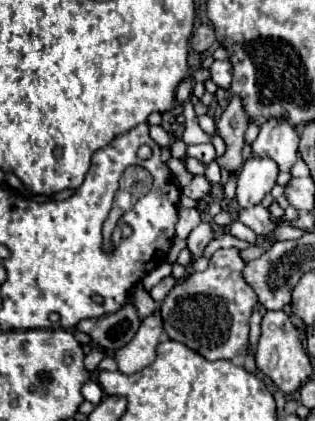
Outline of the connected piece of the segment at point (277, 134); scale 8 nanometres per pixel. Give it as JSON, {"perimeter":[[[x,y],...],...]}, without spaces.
{"perimeter":[[[269,120],[261,126],[257,140],[251,144],[253,156],[271,158],[277,162],[279,172],[291,172],[297,162],[299,136],[295,128],[289,128],[285,120]]]}

